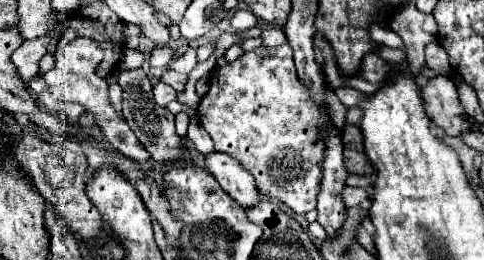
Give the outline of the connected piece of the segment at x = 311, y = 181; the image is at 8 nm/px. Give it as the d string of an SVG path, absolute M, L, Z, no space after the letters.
M289 45L259 47L247 51L233 63L217 67L211 73L211 89L197 107L197 117L199 123L205 121L203 127L215 143L215 151L239 159L239 163L255 177L261 197L277 199L299 215L305 215L307 209L315 209L323 169L323 147L327 147L323 127L329 125L329 117L323 113L321 105L313 103L311 95L303 91Z

